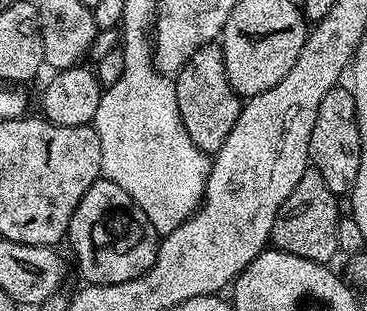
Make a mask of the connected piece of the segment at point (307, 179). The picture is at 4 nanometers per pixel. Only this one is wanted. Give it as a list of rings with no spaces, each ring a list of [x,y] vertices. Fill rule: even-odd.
[[[310,167],[302,175],[298,187],[290,191],[290,199],[282,203],[274,219],[271,244],[290,255],[316,261],[319,265],[328,265],[331,257],[338,253],[336,225],[341,216],[342,206],[337,201],[337,194],[332,193],[322,180],[322,175],[318,175],[318,171]]]

